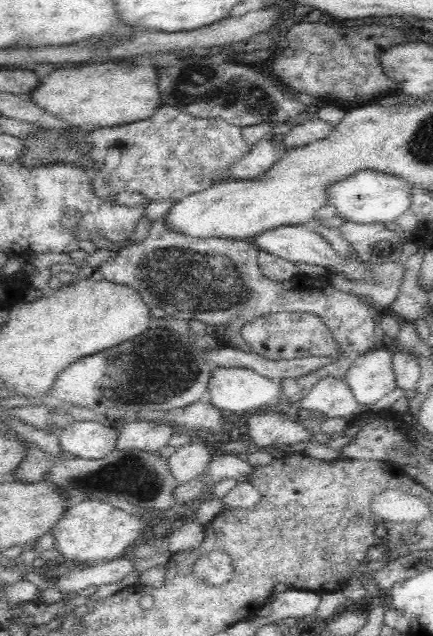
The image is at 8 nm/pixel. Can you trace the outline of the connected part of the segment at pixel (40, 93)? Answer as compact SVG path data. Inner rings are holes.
M107 61L69 68L61 67L40 79L36 88L34 92L30 93L30 98L38 106L76 127L86 125L90 128L101 128L148 119L158 107L163 105L158 88L158 67L149 63L136 65L128 61L120 61L120 63Z

